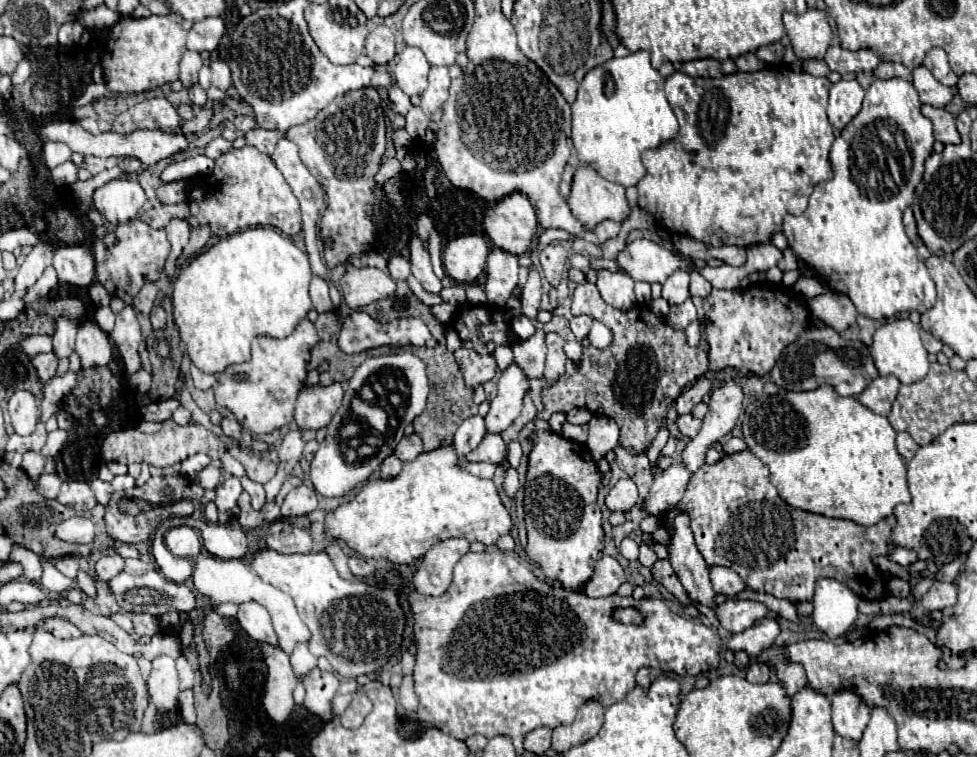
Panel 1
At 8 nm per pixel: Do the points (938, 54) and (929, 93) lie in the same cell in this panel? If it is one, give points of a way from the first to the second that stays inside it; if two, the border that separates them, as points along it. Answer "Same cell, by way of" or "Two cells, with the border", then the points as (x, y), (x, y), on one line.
Two cells, with the border (923, 64), (928, 69), (930, 69), (932, 75), (942, 85), (945, 85), (946, 87), (950, 88)

